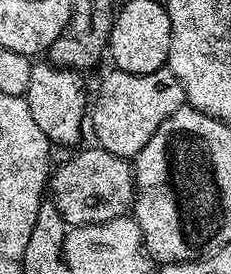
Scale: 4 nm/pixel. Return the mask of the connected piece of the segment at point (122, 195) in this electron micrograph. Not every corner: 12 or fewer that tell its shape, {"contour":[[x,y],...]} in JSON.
{"contour":[[90,145],[56,164],[47,191],[69,227],[133,206],[130,160]]}

